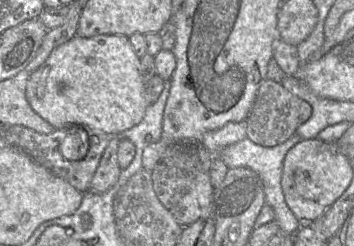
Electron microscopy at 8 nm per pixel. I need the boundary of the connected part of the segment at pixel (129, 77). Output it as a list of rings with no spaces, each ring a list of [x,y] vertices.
[[[76,35],[56,47],[29,77],[26,98],[55,129],[77,123],[108,135],[118,135],[140,123],[148,107],[140,58],[124,35]]]

